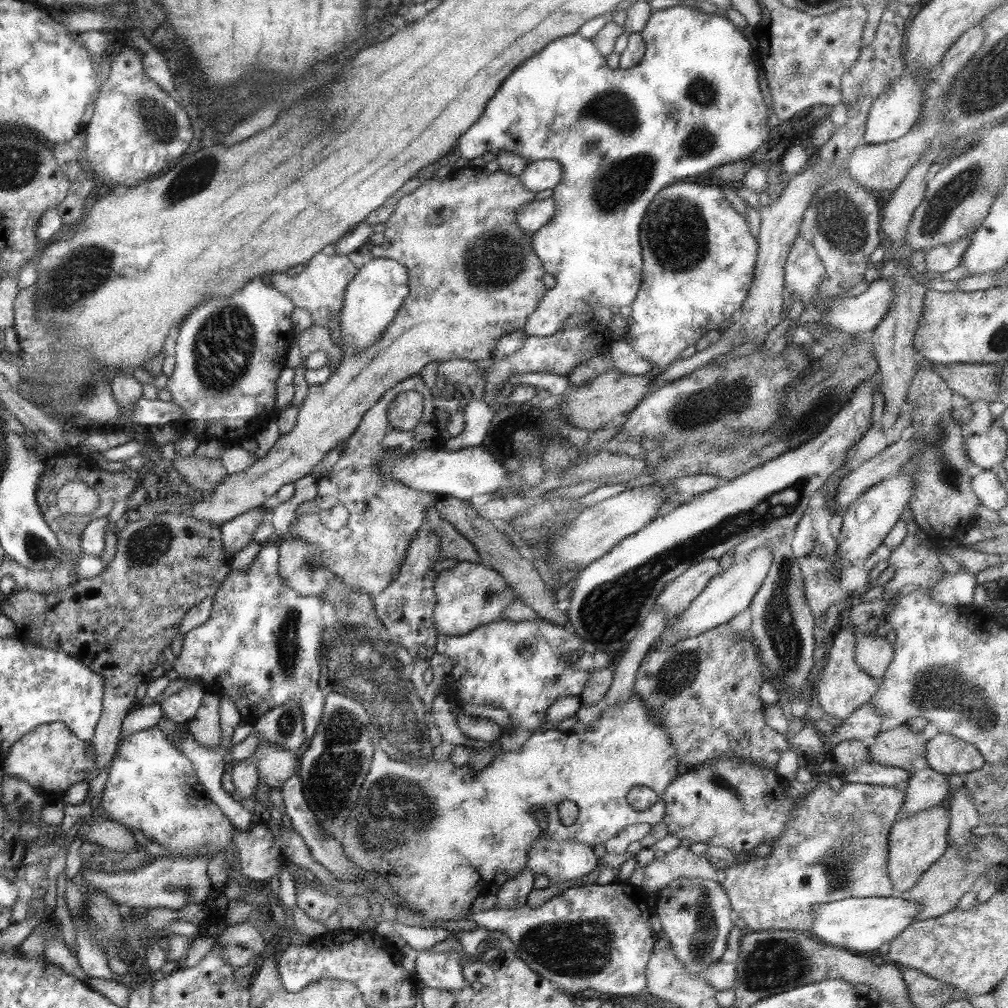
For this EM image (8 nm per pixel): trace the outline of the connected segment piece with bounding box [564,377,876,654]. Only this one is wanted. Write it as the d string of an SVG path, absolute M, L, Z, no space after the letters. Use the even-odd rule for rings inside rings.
M875 377L865 380L853 391L849 400L829 419L829 422L799 447L782 452L773 460L768 460L761 466L752 468L731 480L719 480L711 490L687 499L660 517L653 518L643 528L627 535L612 546L610 552L581 569L571 585L569 606L564 612L577 637L591 642L595 651L599 650L607 654L623 652L665 585L685 573L691 565L701 560L718 559L739 542L755 536L765 528L772 529L776 526L784 529L794 528L802 517L811 495L817 490L824 489L827 476L842 467L843 461L847 458L847 452L870 428L874 388L876 388Z

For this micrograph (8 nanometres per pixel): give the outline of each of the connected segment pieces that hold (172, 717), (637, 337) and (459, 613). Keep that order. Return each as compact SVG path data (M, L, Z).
M184 689L167 696L158 706L169 721L185 724L199 710L204 694L203 690Z
M683 181L664 186L659 192L656 192L652 201L647 205L645 216L641 220L638 231L640 255L642 256L641 284L633 302L630 304L631 319L627 321L629 327L622 340L629 344L637 356L649 361L652 368L657 367L663 370L663 368L679 359L679 354L684 348L693 346L696 339L701 338L705 332L719 330L719 323L729 319L740 308L752 281L757 256L757 242L756 238L749 234L749 228L747 228L744 218L729 204L728 200L725 200L719 184L712 183L702 184Z
M457 561L451 568L441 570L433 582L435 606L432 624L439 635L465 635L479 626L487 625L503 618L505 607L516 598L510 594L509 586L501 575L489 567L469 562Z

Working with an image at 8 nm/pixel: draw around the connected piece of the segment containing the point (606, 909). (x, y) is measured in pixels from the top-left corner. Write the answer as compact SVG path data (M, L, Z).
M614 881L609 884L598 885L595 883L585 883L578 887L569 887L562 893L551 897L548 901L543 903L537 908L530 909L525 903L517 908L496 908L493 907L488 910L472 912L468 908L469 920L473 920L477 925L476 928L482 928L490 932L497 931L505 934L507 938L513 943L515 951L518 951L518 957L524 960L529 968L533 969L533 972L539 974L539 976L545 977L550 980L559 990L563 992L579 992L579 990L585 990L585 988L593 988L595 992L603 992L603 994L619 994L619 996L642 996L646 988L646 978L644 970L648 958L650 957L657 934L651 930L649 921L653 918L653 911L651 906L651 899L649 894L641 887L631 885L628 882L622 883L620 881Z

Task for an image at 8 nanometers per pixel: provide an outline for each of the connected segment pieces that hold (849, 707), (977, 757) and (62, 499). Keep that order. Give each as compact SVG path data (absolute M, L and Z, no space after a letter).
M851 629L839 630L837 634L831 635L827 646L828 655L825 665L820 669L816 679L812 680L814 683L812 692L817 698L819 708L824 714L828 714L831 718L837 718L837 720L843 720L857 708L868 704L880 683L878 679L865 674L855 662L855 636L853 631Z
M937 733L926 741L924 756L930 769L945 775L963 776L981 768L984 763L983 757L971 743L945 733Z
M82 480L66 482L55 493L55 505L61 514L83 516L99 504L97 493Z

